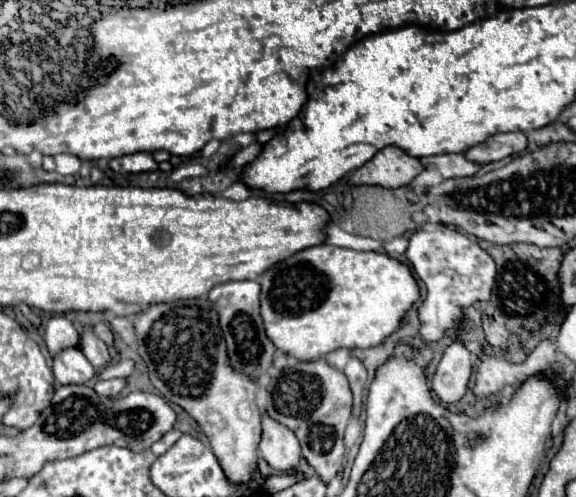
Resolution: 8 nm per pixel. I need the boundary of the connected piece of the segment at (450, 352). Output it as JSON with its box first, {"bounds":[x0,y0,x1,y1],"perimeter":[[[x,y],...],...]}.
{"bounds":[431,334,473,402],"perimeter":[[[459,334],[445,348],[443,358],[437,366],[437,372],[431,380],[433,390],[439,394],[439,398],[443,402],[457,402],[459,398],[463,398],[469,376],[471,376],[471,366],[473,366],[471,356],[473,354],[467,350],[467,346],[459,338]]]}

